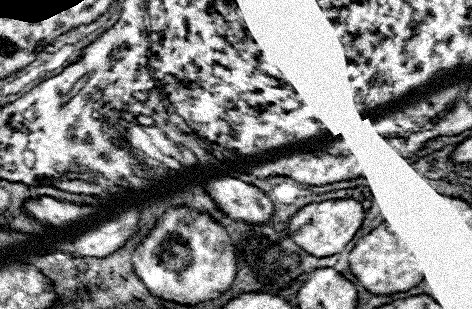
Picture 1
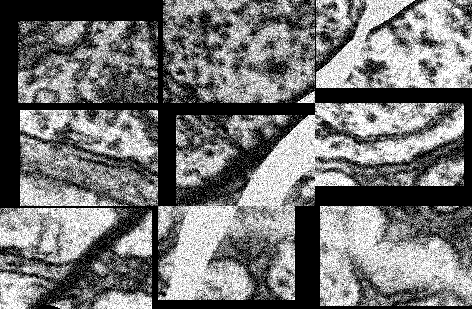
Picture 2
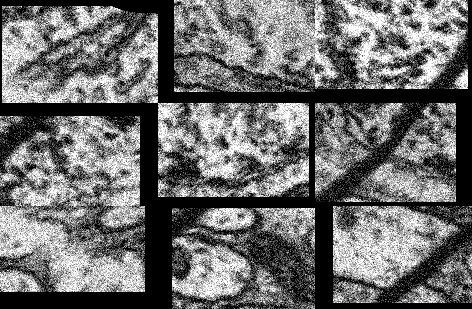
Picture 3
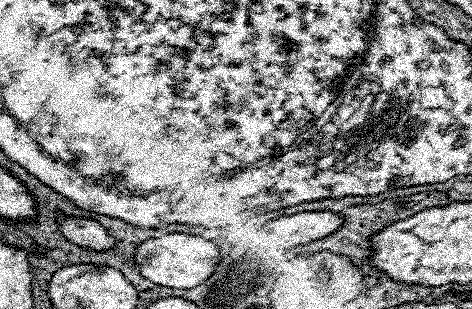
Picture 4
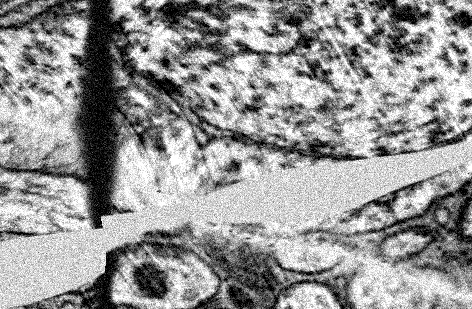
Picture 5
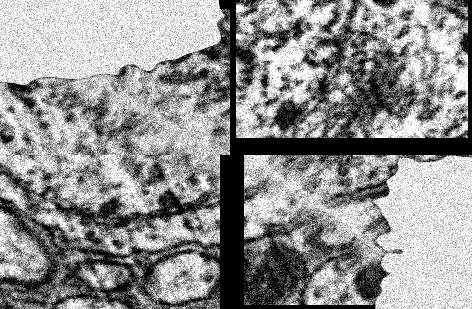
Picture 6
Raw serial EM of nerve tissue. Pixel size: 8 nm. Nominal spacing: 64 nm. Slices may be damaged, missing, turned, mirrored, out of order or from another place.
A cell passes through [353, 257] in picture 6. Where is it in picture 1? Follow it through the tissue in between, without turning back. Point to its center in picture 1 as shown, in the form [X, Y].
[188, 265]

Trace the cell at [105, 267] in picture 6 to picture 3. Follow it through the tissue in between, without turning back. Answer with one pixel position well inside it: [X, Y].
[133, 211]

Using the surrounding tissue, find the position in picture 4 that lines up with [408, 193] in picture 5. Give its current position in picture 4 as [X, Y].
[97, 191]

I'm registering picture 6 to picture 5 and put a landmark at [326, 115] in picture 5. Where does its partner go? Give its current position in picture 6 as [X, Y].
[160, 161]

